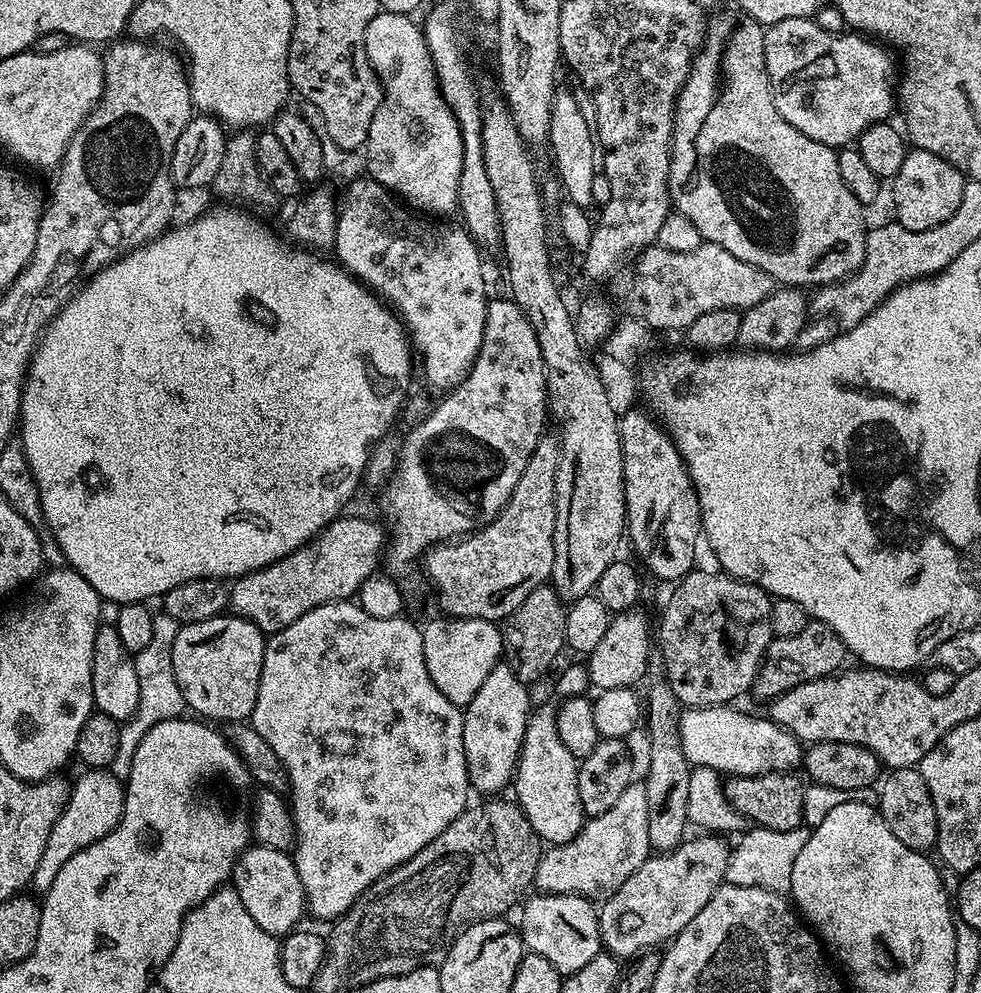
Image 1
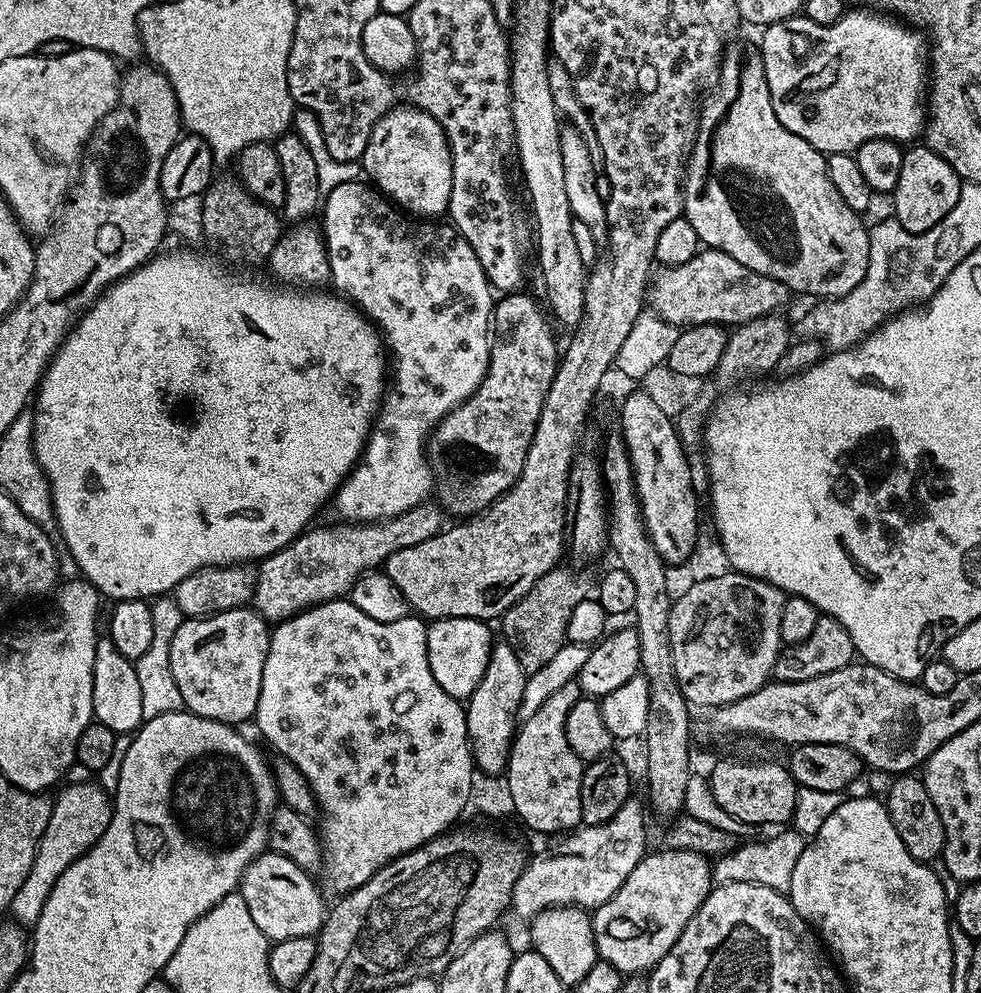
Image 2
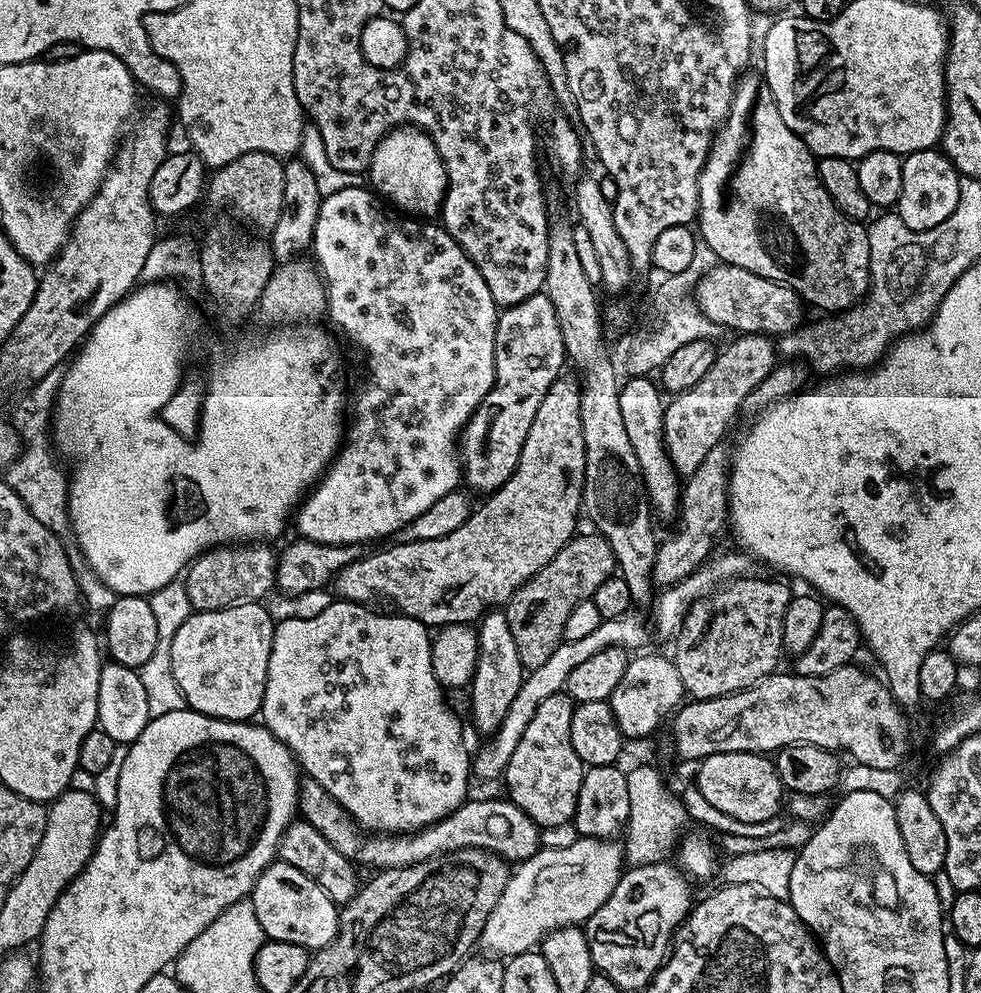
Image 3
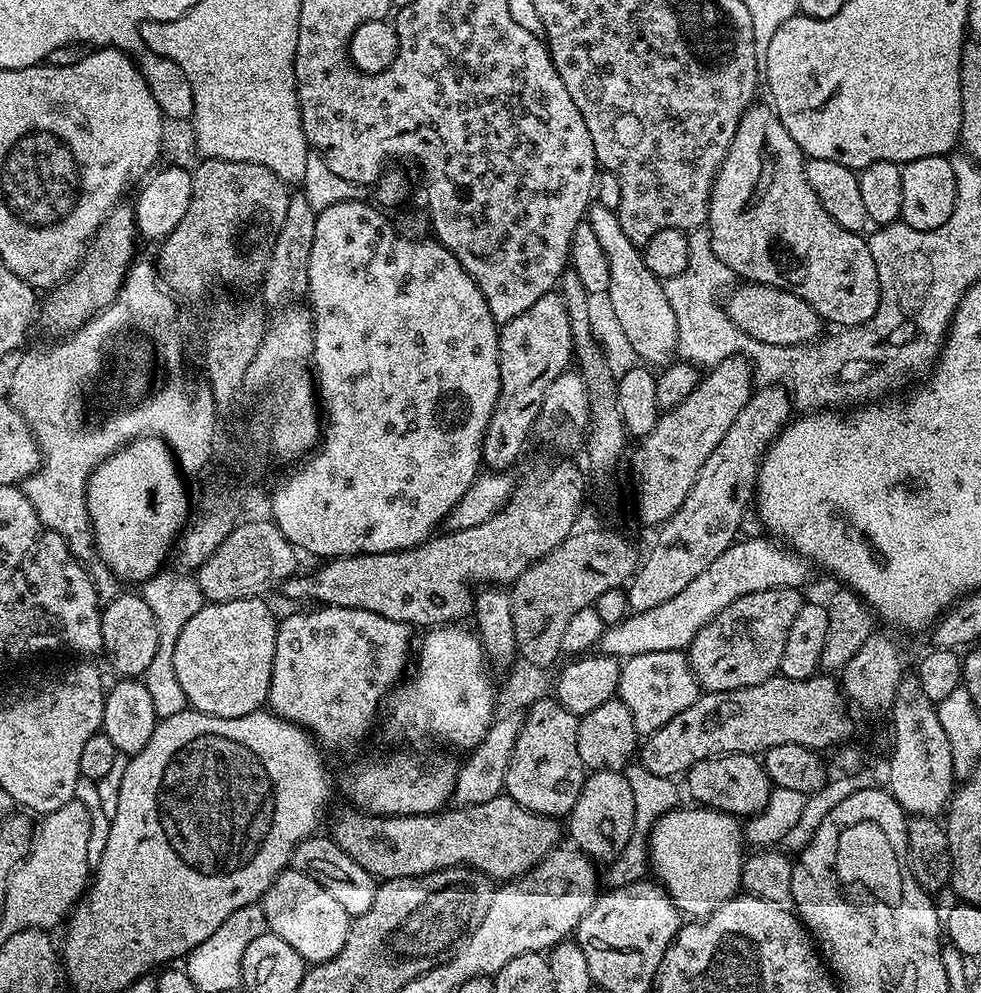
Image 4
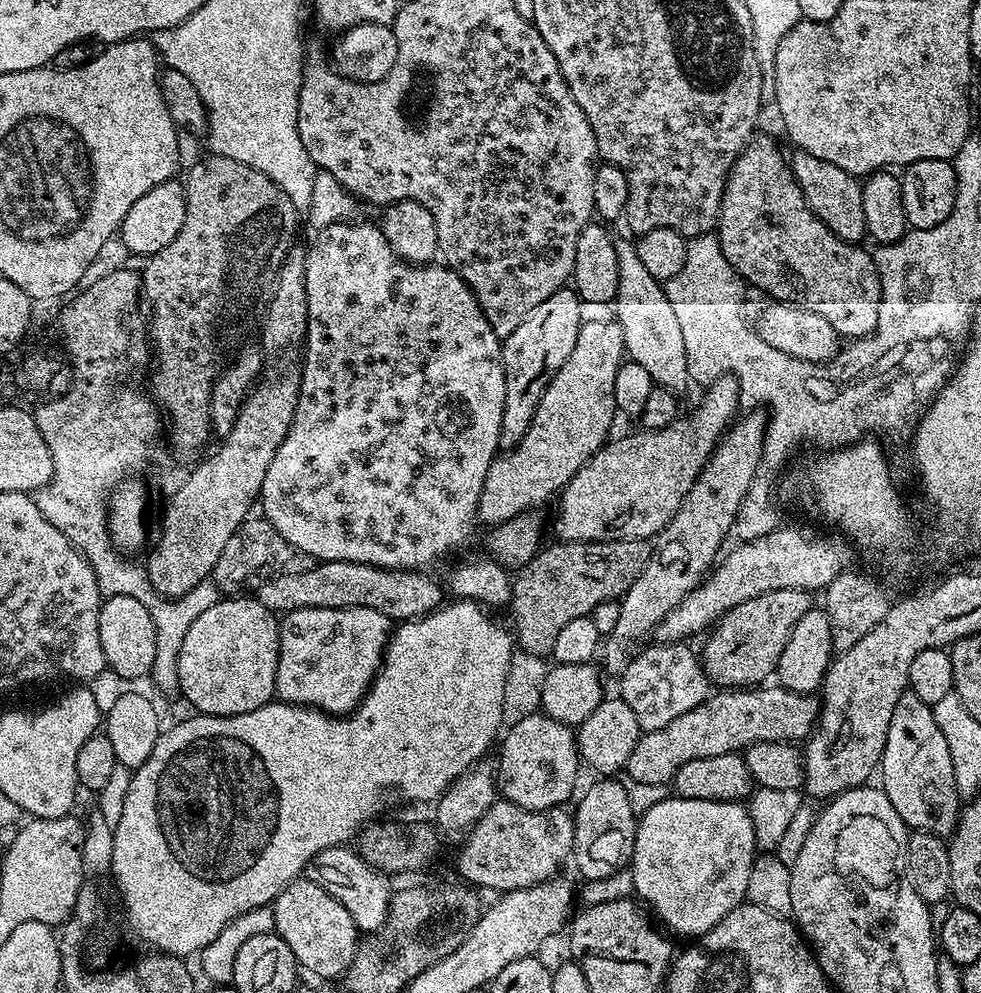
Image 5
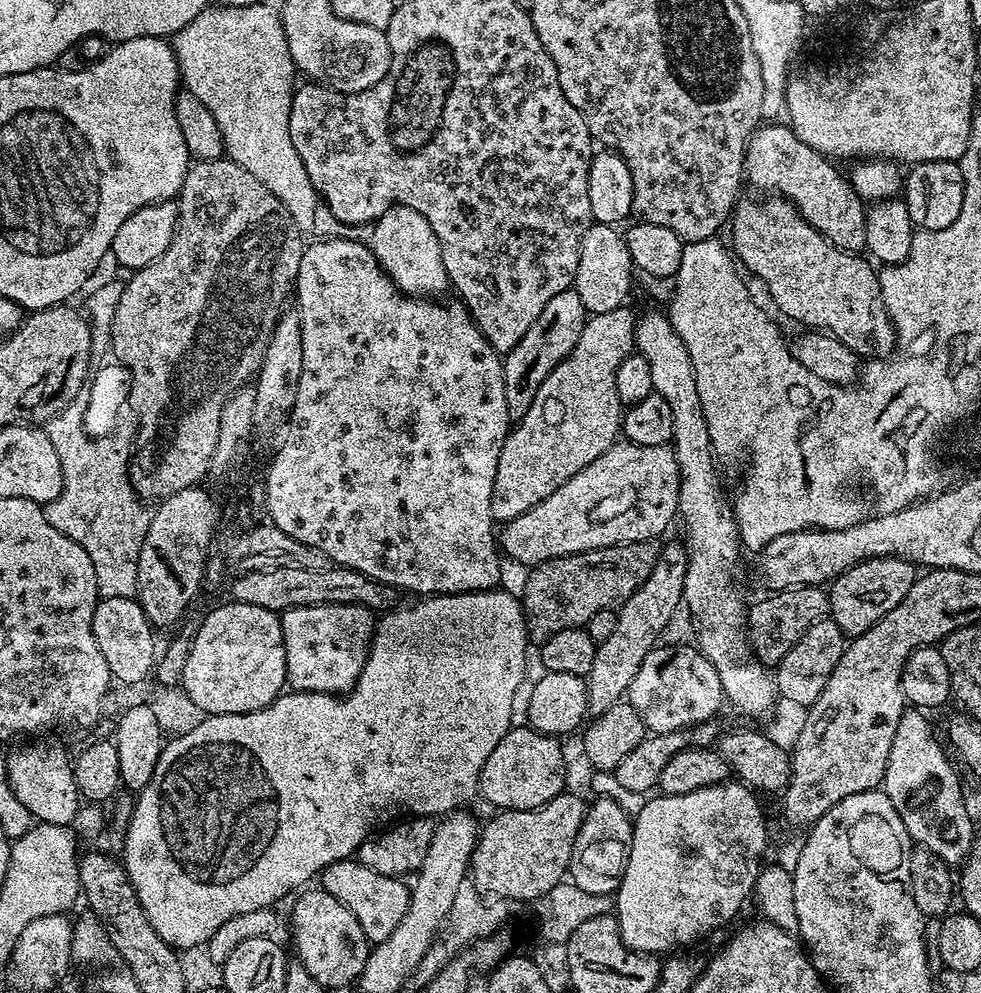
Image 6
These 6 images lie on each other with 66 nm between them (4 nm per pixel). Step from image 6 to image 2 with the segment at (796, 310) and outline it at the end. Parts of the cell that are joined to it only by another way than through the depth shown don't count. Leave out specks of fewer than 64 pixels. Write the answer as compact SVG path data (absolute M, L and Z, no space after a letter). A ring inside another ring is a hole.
M752 50L749 56L741 60L725 59L720 66L720 79L714 85L714 92L717 92L716 100L705 99L702 104L702 111L698 116L698 131L696 142L692 151L686 157L686 167L682 187L684 190L684 211L683 219L694 226L694 234L698 234L701 245L704 248L719 248L720 251L730 254L737 262L742 262L750 270L758 274L766 274L766 278L774 278L788 287L789 293L805 292L812 298L823 298L825 300L836 300L839 296L850 294L862 278L866 278L866 266L870 262L870 242L868 241L869 225L864 224L865 217L859 212L850 210L846 202L842 202L842 194L834 190L834 182L830 182L828 173L828 156L820 152L806 138L798 138L798 134L790 134L782 122L778 122L778 114L774 114L774 106L770 98L770 90L766 86L766 70L760 57L759 51Z

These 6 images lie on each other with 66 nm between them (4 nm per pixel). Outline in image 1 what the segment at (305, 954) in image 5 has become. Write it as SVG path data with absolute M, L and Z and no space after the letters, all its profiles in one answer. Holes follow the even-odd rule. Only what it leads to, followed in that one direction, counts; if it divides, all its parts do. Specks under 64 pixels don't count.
M253 843L244 849L232 868L231 887L236 889L238 898L242 898L242 906L250 913L250 918L277 938L293 931L296 924L306 916L304 887L298 878L298 870L294 866L288 852L279 852L267 848L264 844Z

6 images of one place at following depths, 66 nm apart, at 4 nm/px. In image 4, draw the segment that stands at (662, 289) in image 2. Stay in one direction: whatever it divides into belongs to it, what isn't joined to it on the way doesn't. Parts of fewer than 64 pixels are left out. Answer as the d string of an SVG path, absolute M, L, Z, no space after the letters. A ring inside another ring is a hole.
M740 282L727 293L727 296L726 311L730 322L734 322L738 330L742 330L759 344L773 344L786 348L794 344L813 343L821 335L822 321L818 313L792 292L765 284Z

